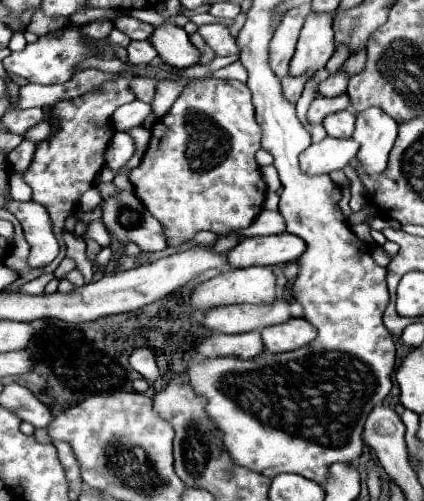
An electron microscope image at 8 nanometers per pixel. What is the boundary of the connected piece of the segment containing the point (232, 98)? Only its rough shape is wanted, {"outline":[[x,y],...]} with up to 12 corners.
{"outline":[[193,80],[129,172],[169,248],[249,228],[247,84]]}

